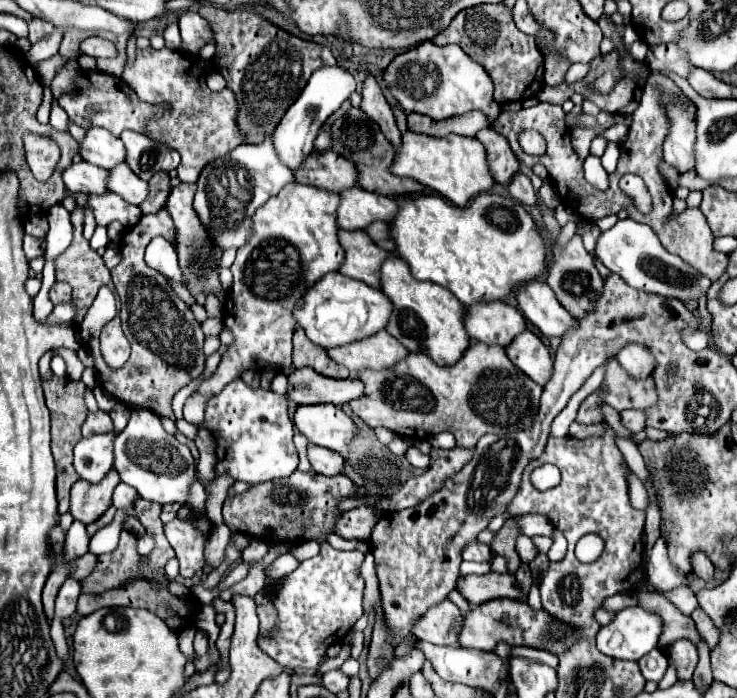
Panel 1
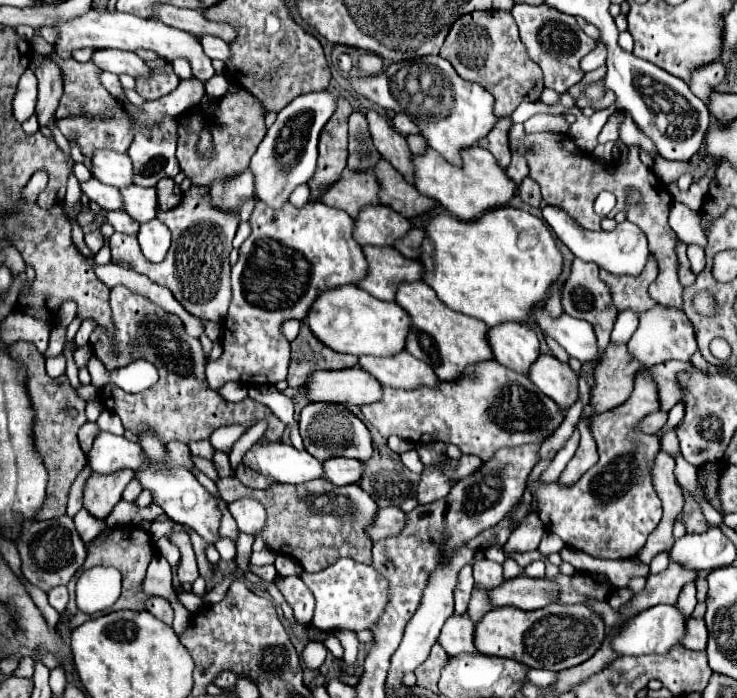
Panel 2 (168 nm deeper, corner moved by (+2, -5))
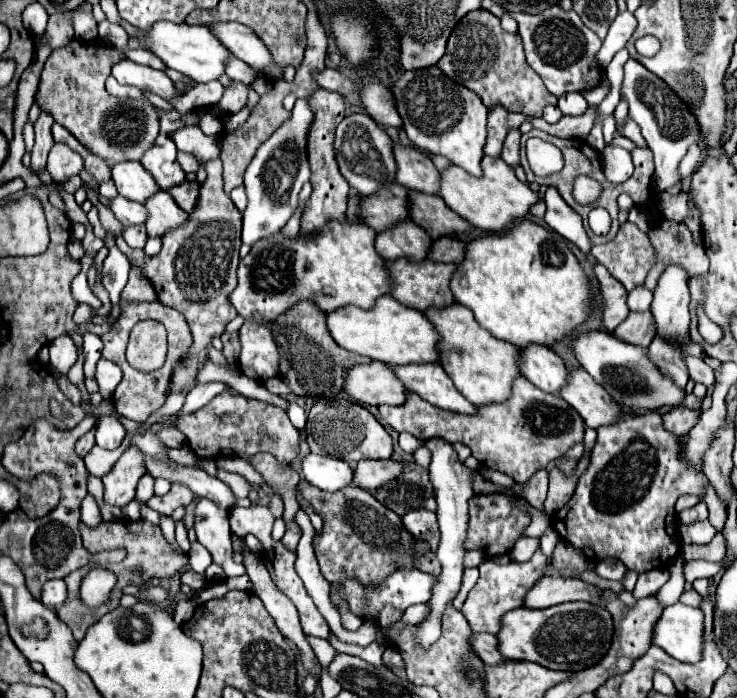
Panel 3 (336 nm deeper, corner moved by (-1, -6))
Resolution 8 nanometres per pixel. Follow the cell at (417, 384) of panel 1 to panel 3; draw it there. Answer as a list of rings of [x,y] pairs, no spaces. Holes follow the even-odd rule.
[[[521,376],[513,380],[511,398],[499,404],[477,406],[475,414],[439,410],[417,394],[409,394],[403,406],[379,406],[379,414],[385,426],[397,432],[409,432],[421,442],[431,438],[443,438],[451,444],[463,442],[485,468],[505,472],[515,482],[527,482],[539,468],[563,456],[575,442],[583,440],[585,430],[581,416],[565,400],[539,390]]]

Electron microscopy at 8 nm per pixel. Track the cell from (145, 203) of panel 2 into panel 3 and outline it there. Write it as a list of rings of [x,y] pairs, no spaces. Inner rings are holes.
[[[163,190],[147,198],[145,208],[147,208],[145,226],[149,236],[163,236],[169,228],[177,228],[187,220],[187,214]]]

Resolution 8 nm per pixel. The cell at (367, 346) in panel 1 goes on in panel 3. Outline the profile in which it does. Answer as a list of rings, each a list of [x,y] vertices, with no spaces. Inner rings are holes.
[[[405,364],[391,368],[409,392],[419,394],[433,406],[463,414],[475,412],[475,406],[457,392],[457,388],[439,364]]]

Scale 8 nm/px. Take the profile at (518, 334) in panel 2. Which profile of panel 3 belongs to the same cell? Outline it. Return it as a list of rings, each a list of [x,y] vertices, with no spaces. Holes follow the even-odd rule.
[[[527,344],[519,348],[519,362],[521,374],[543,392],[557,394],[557,390],[565,382],[567,368],[563,360],[547,346]]]

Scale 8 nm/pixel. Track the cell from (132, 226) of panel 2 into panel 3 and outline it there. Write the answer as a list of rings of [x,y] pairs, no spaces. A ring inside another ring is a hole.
[[[127,226],[123,228],[123,234],[125,242],[131,246],[131,248],[143,248],[145,246],[145,240],[147,240],[147,232],[145,232],[145,226],[143,230],[139,226]]]

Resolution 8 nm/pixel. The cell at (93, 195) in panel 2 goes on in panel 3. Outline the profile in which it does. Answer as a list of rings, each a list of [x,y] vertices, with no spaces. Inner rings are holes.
[[[121,194],[109,200],[109,208],[115,214],[115,218],[123,226],[133,226],[133,224],[143,224],[145,222],[145,206],[133,200],[125,200]]]

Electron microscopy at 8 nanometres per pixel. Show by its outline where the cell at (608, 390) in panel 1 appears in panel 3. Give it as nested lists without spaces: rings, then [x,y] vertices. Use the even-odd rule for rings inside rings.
[[[687,358],[687,372],[689,372],[689,380],[693,380],[695,384],[705,384],[707,388],[713,386],[715,376],[713,370],[703,362],[703,358]]]

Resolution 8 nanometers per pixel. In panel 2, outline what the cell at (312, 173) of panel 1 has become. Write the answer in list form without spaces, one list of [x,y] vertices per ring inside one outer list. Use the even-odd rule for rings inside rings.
[[[346,169],[322,197],[322,203],[346,211],[352,219],[358,211],[370,203],[378,205],[378,181],[370,171],[350,171]]]

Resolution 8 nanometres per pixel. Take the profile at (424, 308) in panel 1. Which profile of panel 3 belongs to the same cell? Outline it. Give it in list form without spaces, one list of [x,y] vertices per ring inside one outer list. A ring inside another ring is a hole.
[[[457,302],[445,308],[427,308],[423,314],[431,320],[431,324],[441,336],[437,342],[439,362],[447,376],[453,380],[455,388],[471,404],[491,404],[507,400],[511,392],[511,382],[521,376],[517,368],[519,348],[491,336],[491,332],[477,324],[473,312],[469,312]]]

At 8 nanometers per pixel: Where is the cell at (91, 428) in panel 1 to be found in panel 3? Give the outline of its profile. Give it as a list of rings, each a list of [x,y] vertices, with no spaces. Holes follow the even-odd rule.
[[[89,430],[85,436],[81,436],[81,438],[77,440],[75,450],[77,450],[77,454],[83,458],[93,446],[95,446],[95,430]]]

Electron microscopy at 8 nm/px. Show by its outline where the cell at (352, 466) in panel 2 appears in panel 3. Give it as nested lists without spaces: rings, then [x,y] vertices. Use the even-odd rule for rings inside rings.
[[[389,458],[389,460],[359,460],[353,468],[353,484],[365,490],[379,488],[393,480],[401,472],[401,462]]]

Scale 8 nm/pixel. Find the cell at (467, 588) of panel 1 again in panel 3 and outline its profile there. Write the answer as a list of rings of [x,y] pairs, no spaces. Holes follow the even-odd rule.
[[[543,576],[527,592],[523,606],[527,608],[549,608],[563,602],[595,602],[597,588],[579,578],[561,578],[561,576]]]

